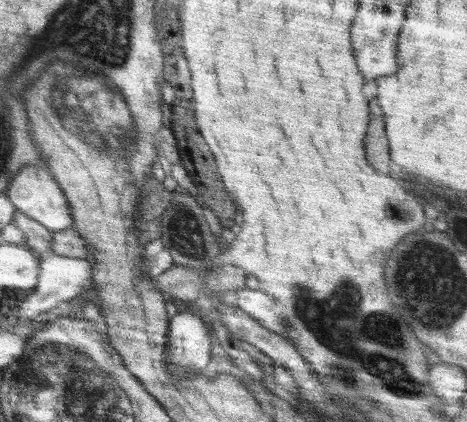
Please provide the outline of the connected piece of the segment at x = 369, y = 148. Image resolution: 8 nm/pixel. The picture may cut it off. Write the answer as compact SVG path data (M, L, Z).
M377 98L369 101L370 106L370 118L369 130L367 130L367 136L365 136L365 156L367 160L371 162L373 168L377 168L379 172L385 172L389 174L389 146L387 146L387 136L385 136L384 116Z

